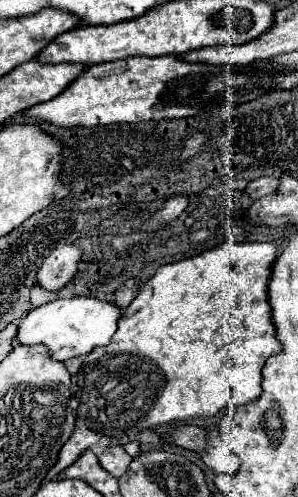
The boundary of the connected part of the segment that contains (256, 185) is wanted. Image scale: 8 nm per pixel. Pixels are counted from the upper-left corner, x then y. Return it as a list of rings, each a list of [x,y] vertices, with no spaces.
[[[261,176],[261,178],[257,178],[257,180],[253,180],[247,188],[245,188],[245,192],[251,196],[251,198],[263,198],[263,196],[267,196],[267,194],[273,194],[277,188],[279,188],[279,178],[275,178],[275,176]]]

